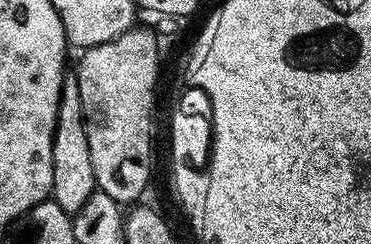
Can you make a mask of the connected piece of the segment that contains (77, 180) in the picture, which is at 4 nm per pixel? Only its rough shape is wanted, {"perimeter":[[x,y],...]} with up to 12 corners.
{"perimeter":[[76,75],[61,87],[51,199],[77,213],[98,191]]}

